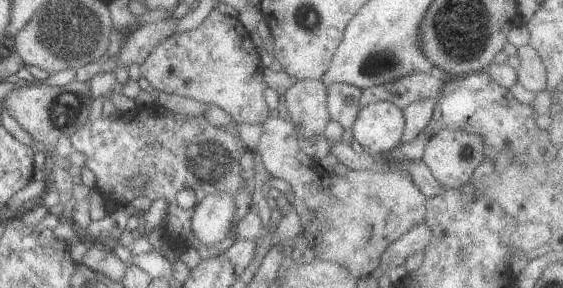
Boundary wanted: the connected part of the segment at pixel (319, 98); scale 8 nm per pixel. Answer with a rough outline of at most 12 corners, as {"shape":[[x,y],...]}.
{"shape":[[320,79],[283,92],[286,118],[313,144],[329,121]]}

